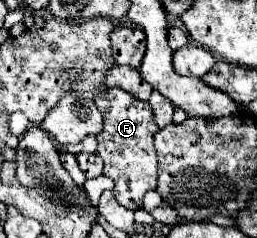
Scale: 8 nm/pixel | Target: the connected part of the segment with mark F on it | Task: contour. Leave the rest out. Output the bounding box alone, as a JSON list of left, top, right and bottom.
[94,89,158,209]

